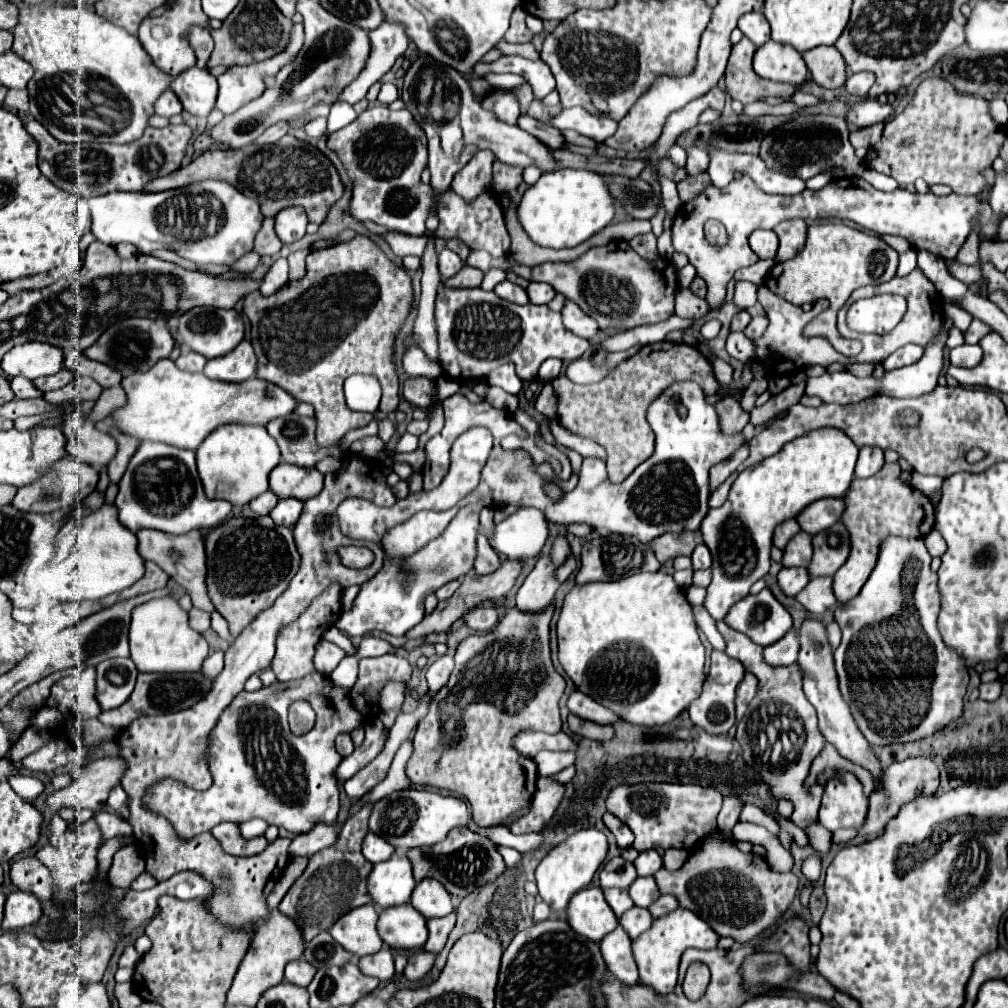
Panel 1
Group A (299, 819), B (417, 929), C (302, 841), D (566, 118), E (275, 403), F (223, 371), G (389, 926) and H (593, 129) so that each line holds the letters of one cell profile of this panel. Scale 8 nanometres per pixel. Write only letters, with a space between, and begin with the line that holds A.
A
B G
C
D H
E
F

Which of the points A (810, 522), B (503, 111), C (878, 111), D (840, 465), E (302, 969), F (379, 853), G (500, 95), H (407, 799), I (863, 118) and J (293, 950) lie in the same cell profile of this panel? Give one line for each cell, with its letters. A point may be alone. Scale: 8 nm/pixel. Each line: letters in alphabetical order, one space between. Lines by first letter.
A
B G
C I
D
E
F
H
J

